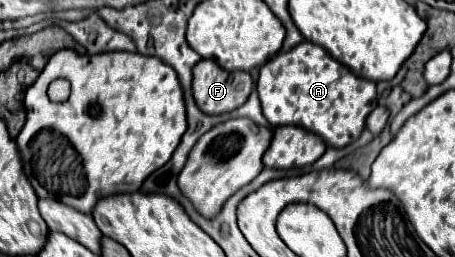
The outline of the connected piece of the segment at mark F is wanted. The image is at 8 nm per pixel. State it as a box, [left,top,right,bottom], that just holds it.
[193,59,253,115]

